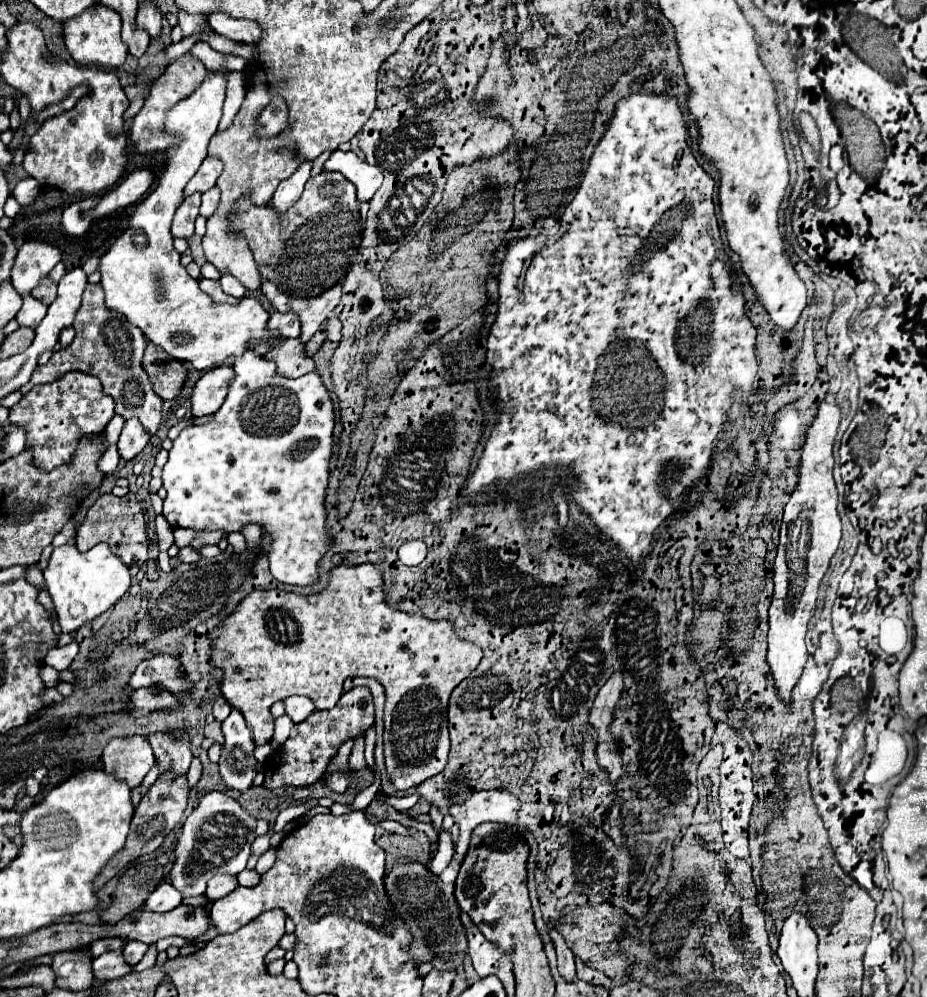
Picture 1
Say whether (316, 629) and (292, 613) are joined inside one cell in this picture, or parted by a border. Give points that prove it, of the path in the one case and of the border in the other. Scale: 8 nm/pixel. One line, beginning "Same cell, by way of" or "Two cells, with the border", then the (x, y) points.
Same cell, by way of (306, 617)

